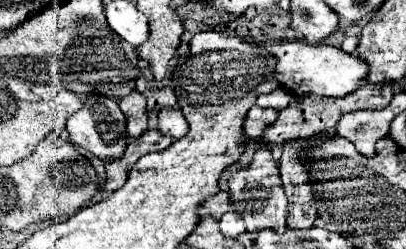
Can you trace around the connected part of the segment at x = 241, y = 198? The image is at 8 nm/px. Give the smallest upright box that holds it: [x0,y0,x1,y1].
[229,147,287,233]

